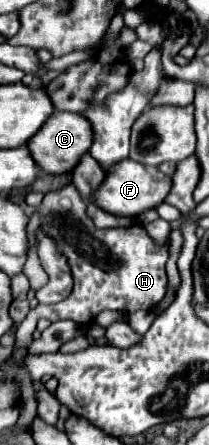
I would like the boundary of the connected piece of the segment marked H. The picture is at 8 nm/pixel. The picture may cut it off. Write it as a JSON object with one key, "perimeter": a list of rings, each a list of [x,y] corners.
{"perimeter":[[[73,184],[45,194],[43,204],[39,206],[43,234],[53,236],[69,258],[75,286],[65,300],[49,306],[39,304],[27,314],[17,326],[17,344],[23,348],[33,342],[31,334],[35,332],[39,318],[47,318],[49,322],[73,320],[77,324],[89,324],[101,310],[117,310],[125,314],[153,310],[167,292],[165,264],[169,260],[169,244],[157,244],[141,224],[107,230],[95,228],[85,214],[85,208],[87,206]]]}

